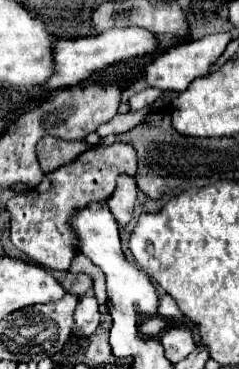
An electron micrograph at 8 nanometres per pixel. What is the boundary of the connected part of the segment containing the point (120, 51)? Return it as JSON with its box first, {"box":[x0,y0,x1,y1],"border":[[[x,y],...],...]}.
{"box":[39,27,157,89],"border":[[[127,27],[127,29],[109,29],[105,33],[93,35],[93,37],[81,37],[81,39],[55,39],[53,43],[53,65],[55,73],[41,85],[39,89],[61,89],[61,87],[71,87],[77,85],[89,75],[93,75],[99,69],[105,69],[113,63],[133,59],[139,55],[145,55],[157,47],[157,41],[153,33],[141,29],[141,27]]]}

